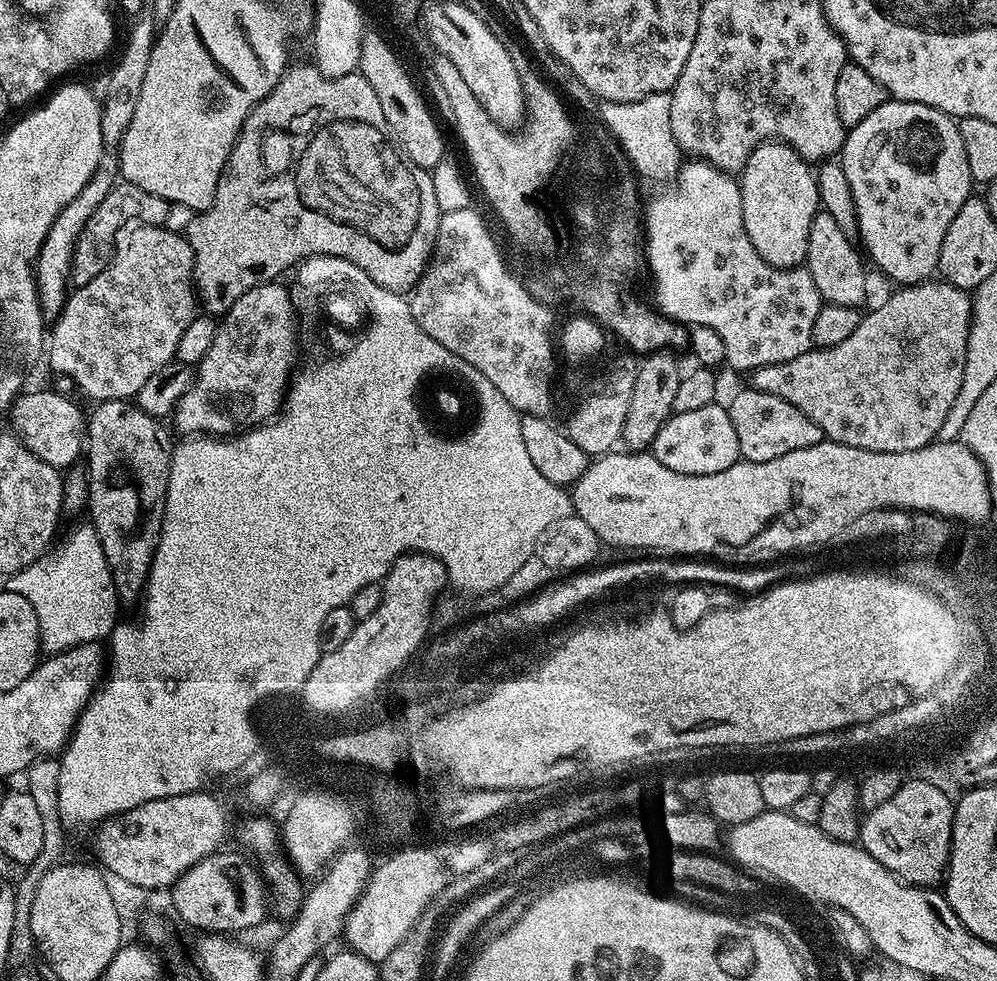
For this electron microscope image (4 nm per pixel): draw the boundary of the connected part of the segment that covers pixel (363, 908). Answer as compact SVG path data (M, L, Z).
M404 846L393 851L389 860L375 865L368 884L360 896L360 901L352 907L348 921L344 923L343 939L348 939L347 947L362 954L368 960L379 962L406 938L406 934L418 922L422 910L448 883L450 876L445 861L428 848Z

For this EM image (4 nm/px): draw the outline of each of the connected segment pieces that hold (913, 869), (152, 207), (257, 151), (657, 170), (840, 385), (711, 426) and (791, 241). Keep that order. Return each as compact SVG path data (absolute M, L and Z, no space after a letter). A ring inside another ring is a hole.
M908 778L894 798L882 802L878 810L863 817L858 843L899 880L921 888L931 888L943 881L948 870L955 813L953 800L946 798L929 781Z
M117 182L106 198L99 203L98 210L90 215L90 220L86 222L85 229L78 238L73 254L71 283L79 286L90 282L90 278L98 278L98 274L106 270L106 266L116 255L118 251L116 239L120 235L123 237L133 225L146 228L159 228L167 225L169 223L168 211L170 211L168 201L158 198L158 194L150 194L150 190L142 190L142 186Z
M315 63L300 64L289 67L274 86L274 90L246 118L240 131L240 137L228 155L226 166L218 178L218 186L214 194L214 202L204 212L195 213L188 224L186 239L192 248L196 270L194 273L194 287L203 311L208 314L223 314L246 294L255 284L270 284L281 279L287 268L295 269L304 263L309 256L334 256L341 261L349 260L352 268L361 268L370 274L378 286L391 292L401 294L411 293L420 280L428 260L432 256L432 248L436 244L438 222L442 215L438 206L438 198L434 198L434 182L429 169L413 166L398 151L397 145L385 131L386 114L382 114L382 102L378 102L378 94L374 94L374 86L366 82L366 78L359 74L350 76L328 76L321 72Z
M663 92L650 98L642 98L637 104L605 103L601 107L604 109L598 112L598 116L621 145L635 171L648 180L671 182L676 179L682 167L682 153L672 140L670 130L671 101L671 95Z
M932 278L927 282L909 284L895 289L889 300L884 300L873 312L865 311L858 322L858 330L850 334L838 346L829 348L812 347L806 354L798 354L798 358L790 358L790 362L782 362L774 366L762 366L757 372L751 373L751 387L762 390L762 394L775 392L778 398L786 398L790 406L798 406L810 422L818 422L818 426L824 431L825 437L836 444L854 446L858 450L874 450L886 454L902 454L913 452L919 448L925 448L939 437L942 430L942 422L946 422L946 414L950 414L950 406L954 406L954 398L958 398L958 390L962 390L962 374L966 366L966 346L968 335L972 325L972 296L965 289L954 286L940 278Z
M713 402L698 410L686 410L669 416L653 438L650 451L666 470L678 470L678 474L687 476L705 476L718 474L722 470L730 470L730 466L741 463L742 457L738 446L738 434L734 430L734 422L730 422L730 414L723 403Z
M775 138L759 144L738 176L742 222L754 250L775 268L799 268L808 258L810 222L821 211L815 171L791 146Z

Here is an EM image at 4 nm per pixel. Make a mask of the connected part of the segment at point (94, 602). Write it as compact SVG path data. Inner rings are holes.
M84 522L62 540L63 538L30 566L7 577L4 582L7 591L22 595L34 606L35 614L38 615L40 647L47 655L56 655L78 644L97 643L107 639L120 618L120 599L96 529Z

